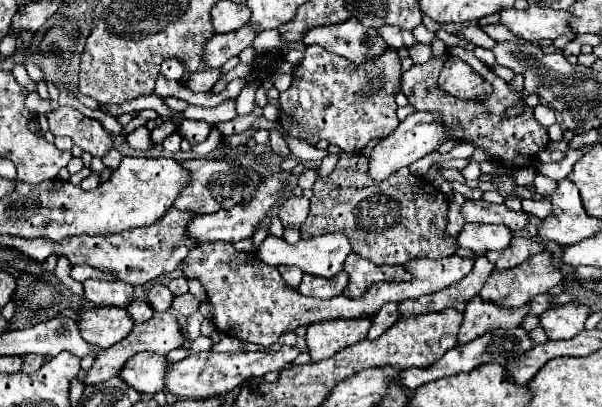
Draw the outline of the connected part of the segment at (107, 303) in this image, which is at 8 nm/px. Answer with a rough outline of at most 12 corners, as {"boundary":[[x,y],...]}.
{"boundary":[[87,279],[85,299],[97,307],[127,307],[133,285]]}

